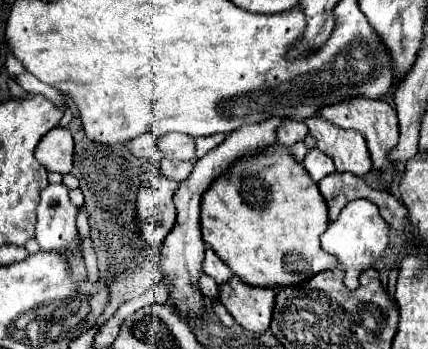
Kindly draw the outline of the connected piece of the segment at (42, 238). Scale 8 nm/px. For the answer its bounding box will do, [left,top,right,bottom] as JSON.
[36,185,76,251]

